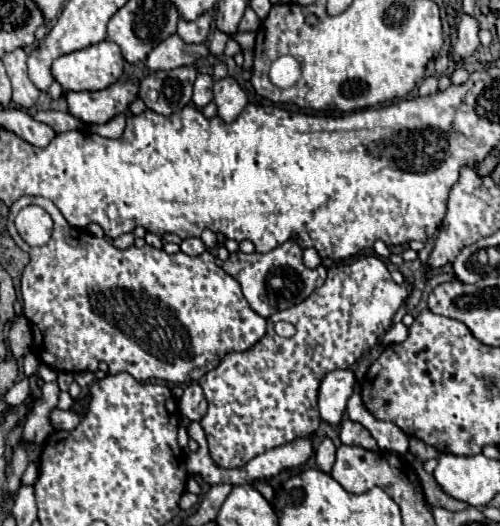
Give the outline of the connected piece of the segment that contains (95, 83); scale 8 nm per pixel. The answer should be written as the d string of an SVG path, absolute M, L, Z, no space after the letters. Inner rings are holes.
M102 40L94 46L88 46L84 50L76 50L70 54L64 54L52 62L52 76L54 80L64 88L64 92L80 92L80 90L102 90L110 84L114 84L122 74L124 58L120 54L118 44L110 40Z

